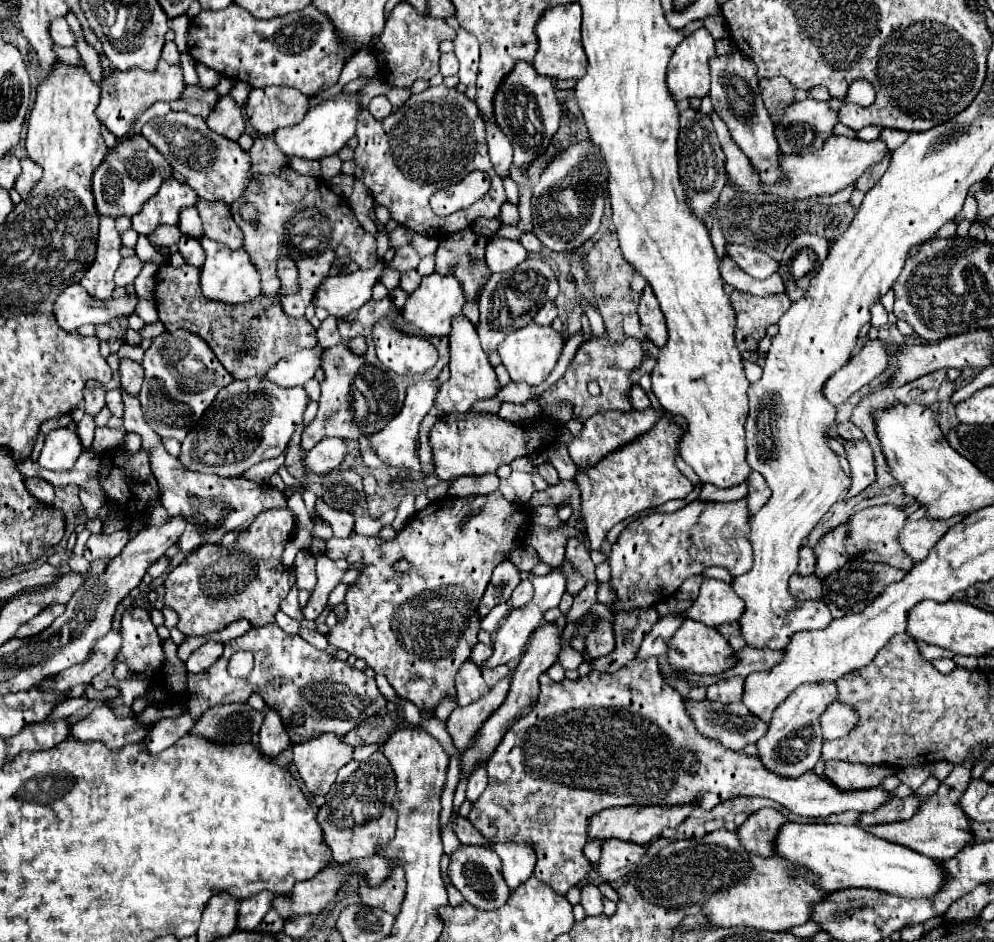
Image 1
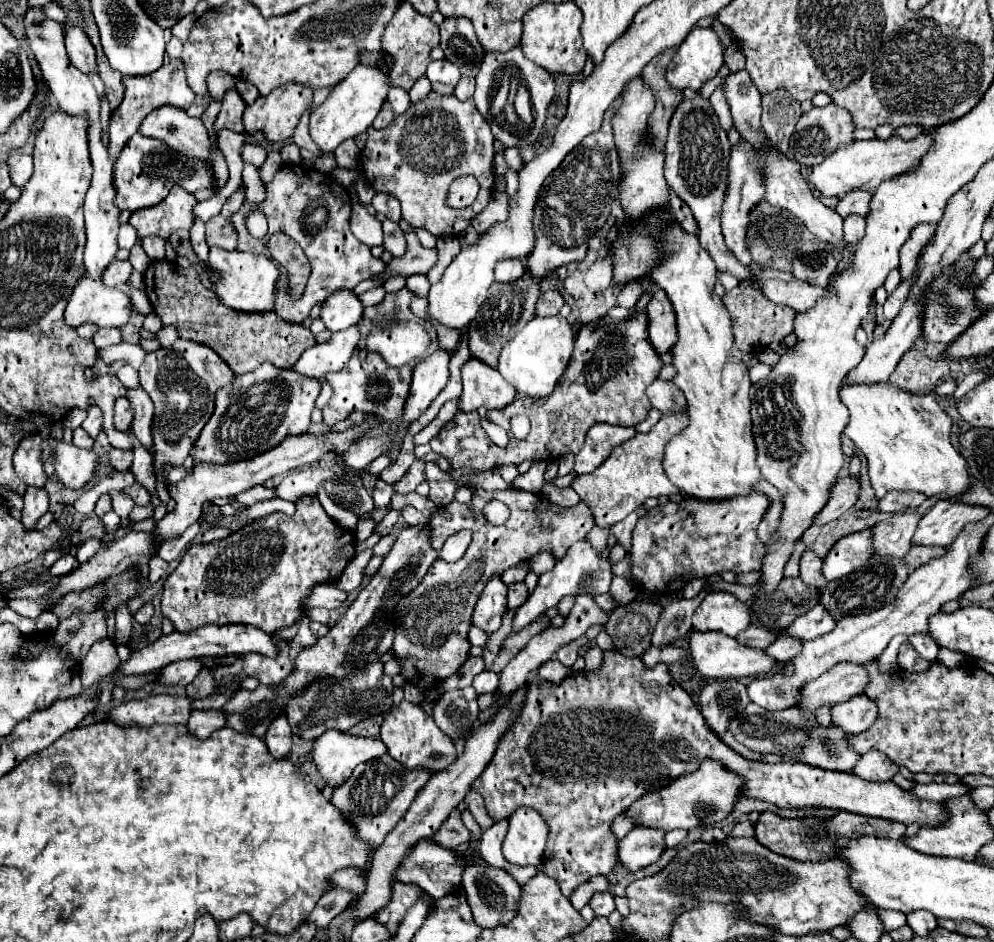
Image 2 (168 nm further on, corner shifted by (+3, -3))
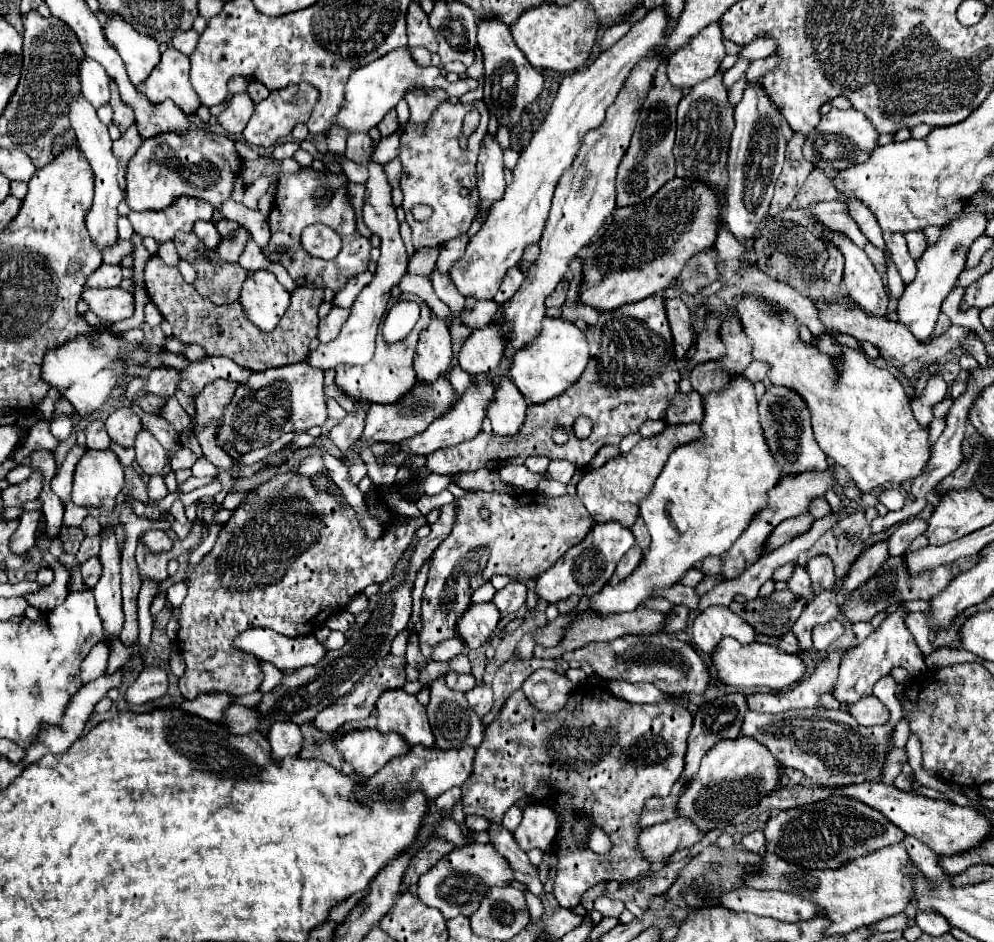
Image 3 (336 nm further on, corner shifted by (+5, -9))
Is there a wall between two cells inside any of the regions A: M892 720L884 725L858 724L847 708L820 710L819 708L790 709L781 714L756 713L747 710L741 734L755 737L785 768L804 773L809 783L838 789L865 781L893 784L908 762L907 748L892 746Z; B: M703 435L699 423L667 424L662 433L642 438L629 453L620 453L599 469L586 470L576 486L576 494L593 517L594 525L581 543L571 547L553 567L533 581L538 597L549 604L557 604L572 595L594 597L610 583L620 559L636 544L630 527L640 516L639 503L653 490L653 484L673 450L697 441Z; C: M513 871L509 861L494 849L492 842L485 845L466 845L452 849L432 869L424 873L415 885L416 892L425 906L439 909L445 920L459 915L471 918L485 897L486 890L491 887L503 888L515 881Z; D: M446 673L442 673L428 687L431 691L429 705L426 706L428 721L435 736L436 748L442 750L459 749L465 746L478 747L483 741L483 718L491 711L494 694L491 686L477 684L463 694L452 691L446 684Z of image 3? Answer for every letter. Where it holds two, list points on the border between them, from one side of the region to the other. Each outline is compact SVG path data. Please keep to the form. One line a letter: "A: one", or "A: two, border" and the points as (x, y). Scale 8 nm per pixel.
A: two, border (888, 750), (881, 766), (882, 781)
B: two, border (594, 522), (617, 520), (629, 528)
C: one
D: two, border (464, 694), (466, 703), (481, 720)

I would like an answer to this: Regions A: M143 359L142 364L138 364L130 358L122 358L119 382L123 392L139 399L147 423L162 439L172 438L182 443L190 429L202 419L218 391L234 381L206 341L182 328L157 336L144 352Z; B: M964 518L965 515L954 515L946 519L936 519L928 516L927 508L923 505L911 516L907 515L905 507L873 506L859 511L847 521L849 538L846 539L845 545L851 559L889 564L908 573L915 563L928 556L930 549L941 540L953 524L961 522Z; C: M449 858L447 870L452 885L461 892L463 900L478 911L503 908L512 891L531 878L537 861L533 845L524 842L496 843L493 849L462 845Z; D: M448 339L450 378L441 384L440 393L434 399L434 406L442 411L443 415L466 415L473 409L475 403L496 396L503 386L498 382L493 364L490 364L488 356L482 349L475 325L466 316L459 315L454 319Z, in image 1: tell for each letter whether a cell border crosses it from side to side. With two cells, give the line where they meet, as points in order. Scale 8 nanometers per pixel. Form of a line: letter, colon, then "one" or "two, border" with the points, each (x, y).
A: two, border (141, 364), (144, 374), (138, 395), (139, 398)
B: two, border (909, 516), (898, 535), (898, 540), (905, 553), (914, 563)
C: two, border (493, 849), (500, 860), (503, 878), (511, 891)
D: one

